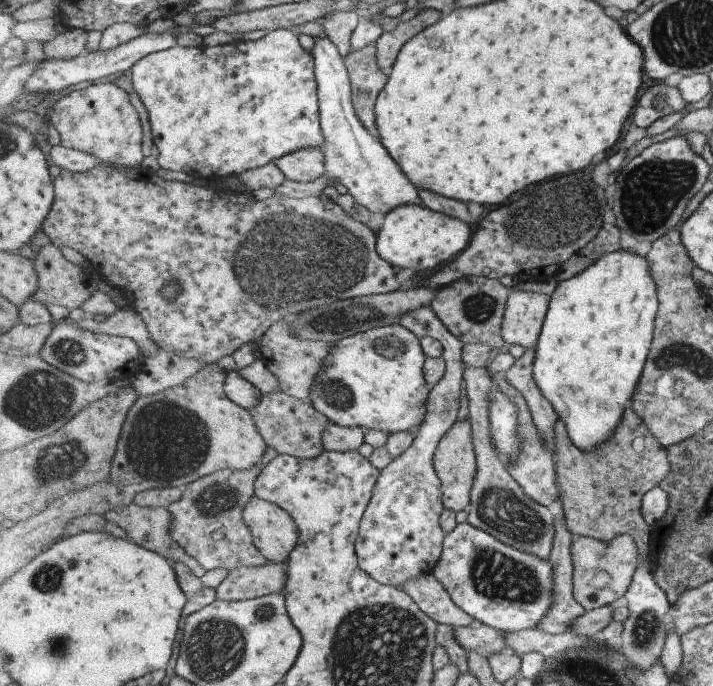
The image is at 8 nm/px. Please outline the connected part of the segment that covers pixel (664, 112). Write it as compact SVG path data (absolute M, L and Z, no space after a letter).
M660 83L650 87L639 97L639 104L635 106L633 121L640 127L649 128L653 122L659 122L659 118L665 118L667 115L687 109L688 102L686 98L683 98L679 85L665 86L664 83Z

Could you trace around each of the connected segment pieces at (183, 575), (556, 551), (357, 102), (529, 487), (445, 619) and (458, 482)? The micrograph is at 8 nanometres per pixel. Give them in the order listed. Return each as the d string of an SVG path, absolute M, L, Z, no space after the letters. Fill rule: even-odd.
M175 563L174 568L182 589L187 593L185 615L192 615L217 600L216 589L209 588L186 564Z
M563 520L556 524L556 537L551 560L554 564L554 605L537 629L552 635L572 632L572 622L586 611L573 600L572 542L575 536L565 528Z
M377 43L367 45L362 49L351 49L344 58L349 72L349 84L351 84L351 102L353 108L358 112L358 117L363 124L371 130L378 130L378 119L376 118L376 106L378 96L386 88L387 82L390 81L389 72L384 71L378 63L378 46Z
M491 372L490 375L493 378L495 388L498 386L498 388L504 391L516 404L518 408L518 422L520 423L518 432L524 439L524 447L522 448L522 453L518 461L516 463L509 463L508 465L505 464L505 466L532 499L535 499L538 503L546 507L555 506L555 502L557 502L557 498L559 498L559 481L556 478L555 444L549 446L547 442L544 441L538 426L534 423L529 403L526 401L523 394L521 394L521 391L517 390L515 385L505 378L504 374L495 374Z
M433 573L410 580L399 588L407 591L415 602L439 624L443 623L452 627L479 624L451 598Z
M468 415L465 419L458 420L445 434L435 451L435 468L442 482L442 499L445 508L455 511L469 509L471 493L478 474L478 456L474 447L474 431Z

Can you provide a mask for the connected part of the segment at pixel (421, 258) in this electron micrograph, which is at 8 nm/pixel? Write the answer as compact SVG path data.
M399 205L384 217L384 222L378 233L378 251L387 262L397 269L412 268L419 272L437 270L441 264L451 262L457 254L461 254L471 242L474 226L457 217L449 216L430 209L426 205Z

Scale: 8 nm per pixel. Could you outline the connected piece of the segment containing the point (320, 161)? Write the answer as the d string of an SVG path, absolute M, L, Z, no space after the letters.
M318 148L295 151L276 163L290 181L314 181L326 172L326 155Z

